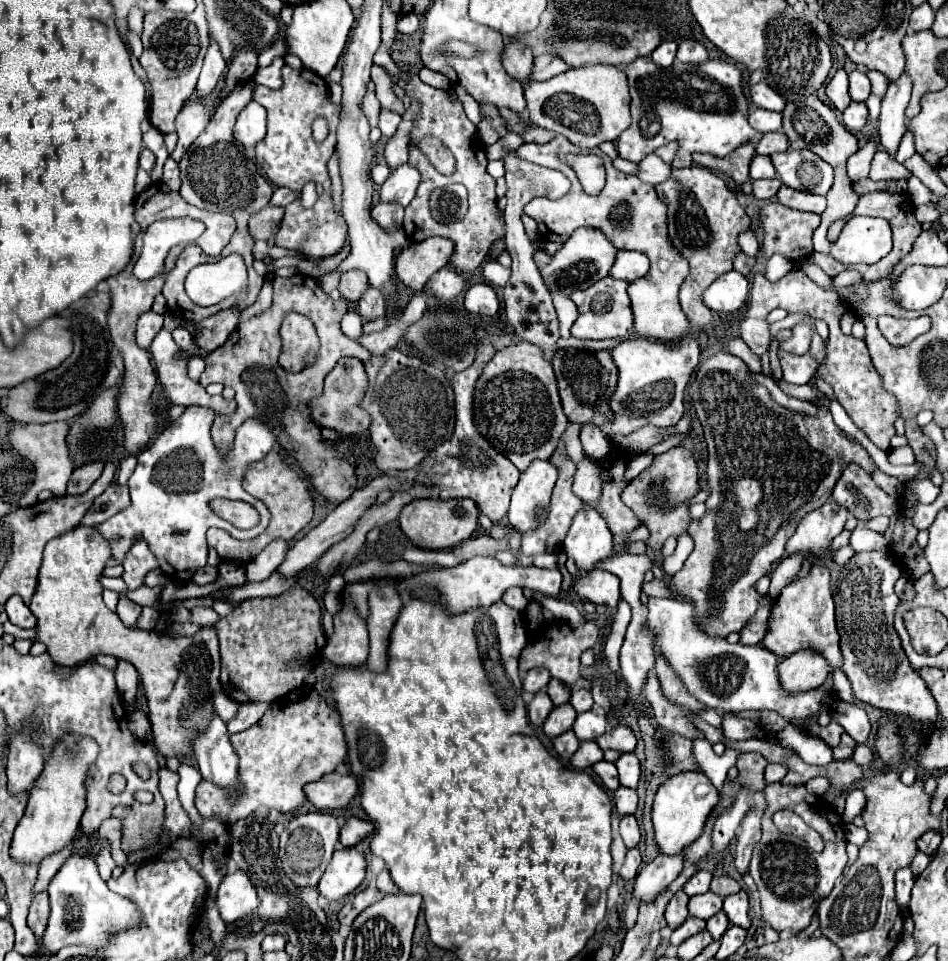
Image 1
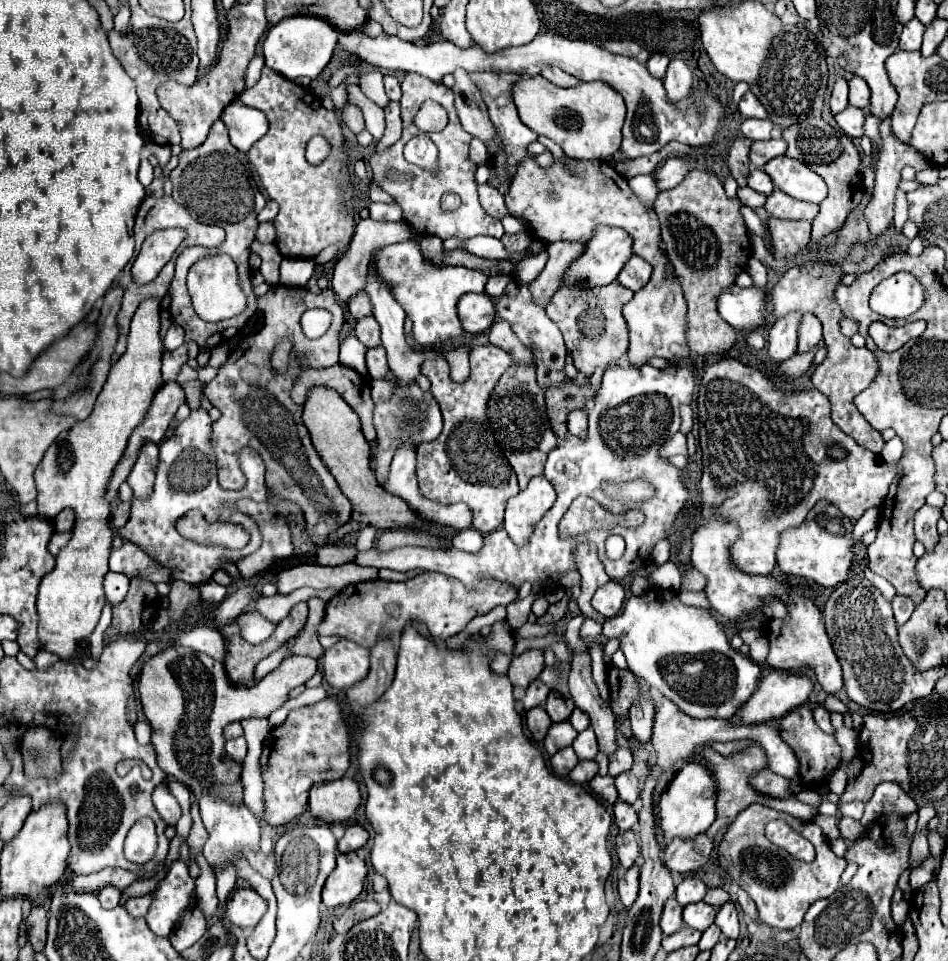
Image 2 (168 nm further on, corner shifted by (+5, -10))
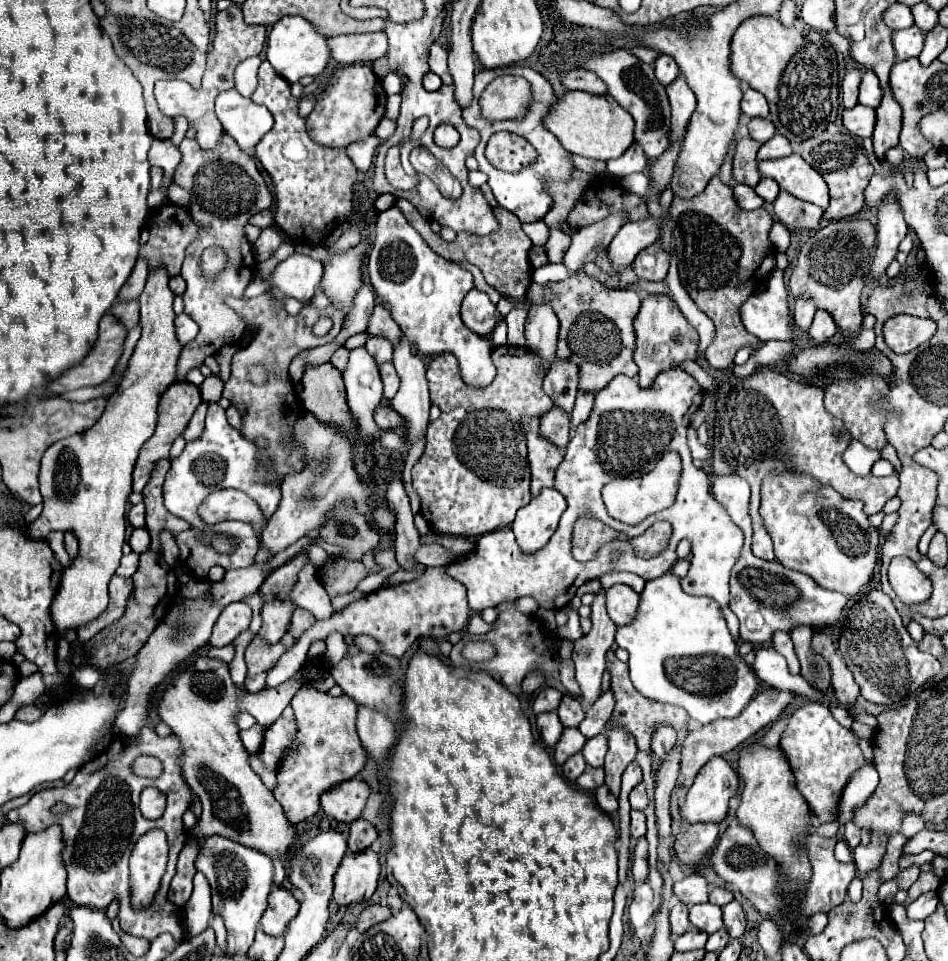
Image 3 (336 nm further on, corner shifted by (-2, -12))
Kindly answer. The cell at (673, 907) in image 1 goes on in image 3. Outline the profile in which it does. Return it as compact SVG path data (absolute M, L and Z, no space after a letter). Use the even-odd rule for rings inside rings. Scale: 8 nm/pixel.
M678 902L672 910L670 910L670 926L672 926L672 934L680 936L688 930L690 920L688 920L688 906Z

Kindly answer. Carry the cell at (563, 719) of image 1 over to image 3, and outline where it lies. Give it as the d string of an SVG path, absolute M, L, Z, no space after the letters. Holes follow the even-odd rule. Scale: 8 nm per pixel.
M566 728L564 734L562 734L562 738L556 744L556 752L554 752L556 762L564 764L570 756L578 754L584 744L586 744L586 738L582 736L582 732L578 728Z

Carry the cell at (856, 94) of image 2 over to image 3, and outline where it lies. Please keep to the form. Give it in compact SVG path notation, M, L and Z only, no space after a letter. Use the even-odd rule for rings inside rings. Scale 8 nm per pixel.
M866 70L862 76L862 84L860 84L860 98L858 102L870 108L878 108L882 100L882 88L878 82L878 76L872 70Z

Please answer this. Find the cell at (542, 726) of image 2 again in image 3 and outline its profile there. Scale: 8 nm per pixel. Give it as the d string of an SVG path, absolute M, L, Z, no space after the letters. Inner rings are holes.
M556 712L540 714L540 716L536 718L536 724L538 724L538 728L540 728L540 736L542 736L542 742L544 742L546 746L554 746L554 744L560 740L564 726L562 726L562 722L560 722L560 718L558 718Z

